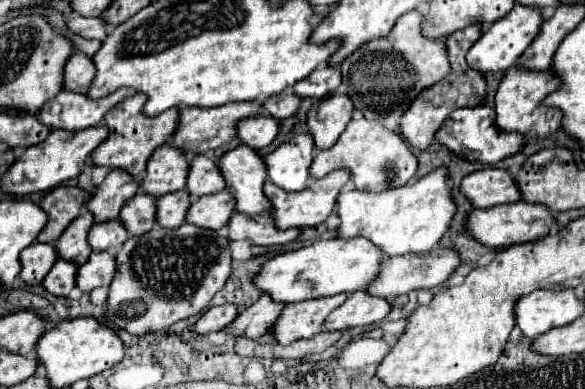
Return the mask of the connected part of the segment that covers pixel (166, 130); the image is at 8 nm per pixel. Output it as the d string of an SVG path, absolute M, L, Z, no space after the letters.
M130 95L126 97L120 105L108 111L104 117L104 123L108 125L108 139L94 149L92 153L92 163L100 167L112 167L112 169L122 169L130 173L134 179L144 177L146 161L154 153L156 147L164 145L168 137L172 137L172 129L176 129L176 113L178 109L168 109L168 113L160 113L160 117L144 117L140 113L144 105L144 95Z

